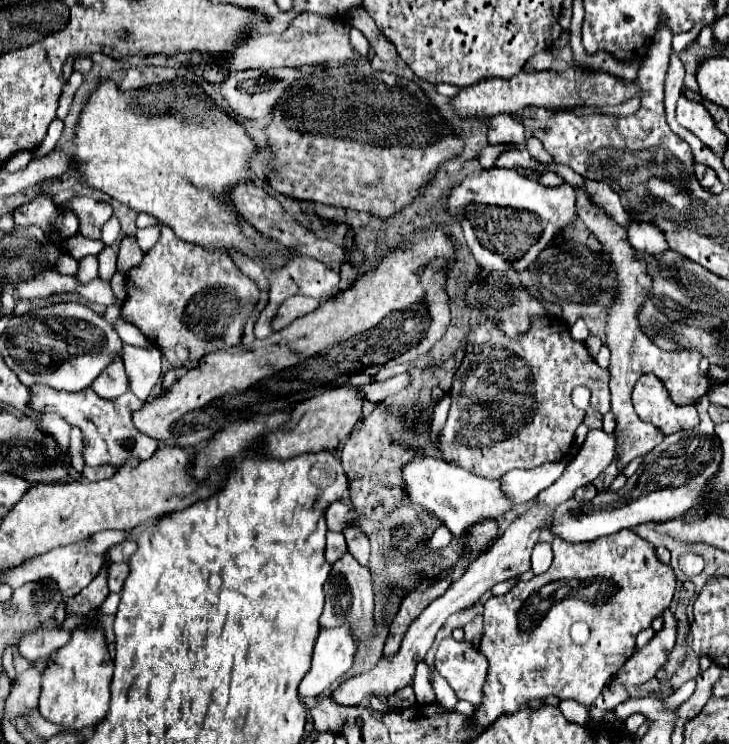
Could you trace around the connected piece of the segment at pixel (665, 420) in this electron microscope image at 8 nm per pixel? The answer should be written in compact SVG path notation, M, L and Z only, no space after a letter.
M644 374L634 388L632 402L636 414L642 420L652 422L656 428L662 430L664 436L672 432L680 432L688 426L698 426L700 418L696 408L690 406L676 406L664 384L654 374Z

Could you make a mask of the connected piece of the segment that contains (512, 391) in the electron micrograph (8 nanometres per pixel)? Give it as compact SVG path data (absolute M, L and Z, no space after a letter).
M546 316L546 318L536 318L532 322L532 328L526 336L522 336L520 340L510 340L506 338L498 326L492 322L492 320L486 320L482 324L476 324L468 336L468 346L466 346L466 356L460 364L460 368L456 370L454 374L454 382L452 382L452 406L450 406L450 412L448 412L448 420L444 424L444 430L438 438L440 446L442 446L442 460L448 462L448 464L456 464L456 466L462 466L466 468L468 472L472 474L478 474L478 476L484 476L488 480L496 480L496 478L502 478L506 472L514 470L514 468L536 468L544 462L556 462L556 460L564 460L570 452L570 446L574 444L574 432L576 428L582 424L584 420L584 410L578 410L572 400L570 400L570 394L576 386L586 386L590 388L592 392L592 400L590 400L590 406L602 414L606 414L610 410L610 388L608 388L608 370L600 368L590 356L588 356L588 350L582 342L576 342L570 338L570 332L568 332L568 326L560 320L560 318L554 318L554 316Z

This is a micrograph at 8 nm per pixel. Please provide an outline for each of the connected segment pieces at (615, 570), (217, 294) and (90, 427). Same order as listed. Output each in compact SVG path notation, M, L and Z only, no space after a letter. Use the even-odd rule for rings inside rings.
M631 529L586 542L554 540L554 562L550 570L534 576L528 582L518 582L508 594L492 596L484 604L484 634L480 640L480 652L488 658L488 678L484 684L484 702L478 706L472 720L478 728L490 726L500 714L514 714L528 706L534 698L558 696L570 698L582 706L590 706L602 688L614 678L624 662L636 650L636 636L640 630L652 626L654 618L662 616L670 606L676 576L670 564L662 564L656 556L656 548L642 540ZM584 620L590 626L588 644L576 644L570 638L570 626Z
M162 226L160 242L146 252L142 266L132 268L126 276L126 290L128 298L124 300L122 316L136 324L144 332L144 336L162 350L162 354L174 368L188 370L196 368L204 354L214 352L216 348L224 348L218 346L220 342L224 342L226 348L238 346L244 336L246 320L252 316L260 300L260 292L254 280L242 274L228 254L224 254L222 250L204 250L202 246L184 242L176 238L176 234L172 234L172 228L168 226Z
M32 386L30 388L30 410L38 412L54 412L60 414L70 426L76 426L82 430L84 436L84 464L86 466L136 466L142 460L148 460L158 444L154 438L148 438L146 434L138 434L138 430L132 426L132 414L144 406L142 400L138 400L132 392L126 392L124 396L116 400L100 398L92 388L80 390L80 392L62 392L52 390L50 386Z

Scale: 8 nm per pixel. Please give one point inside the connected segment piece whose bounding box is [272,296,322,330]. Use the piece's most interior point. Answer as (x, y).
(297, 306)

